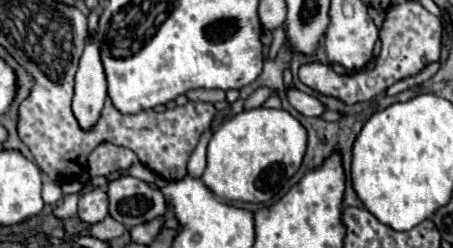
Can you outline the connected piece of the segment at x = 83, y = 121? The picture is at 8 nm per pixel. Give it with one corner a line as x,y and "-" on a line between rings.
94,35
88,37
84,53
80,57
80,67
76,73
72,111
82,129
90,129
104,107
106,99
106,77
104,65
100,61
100,47

